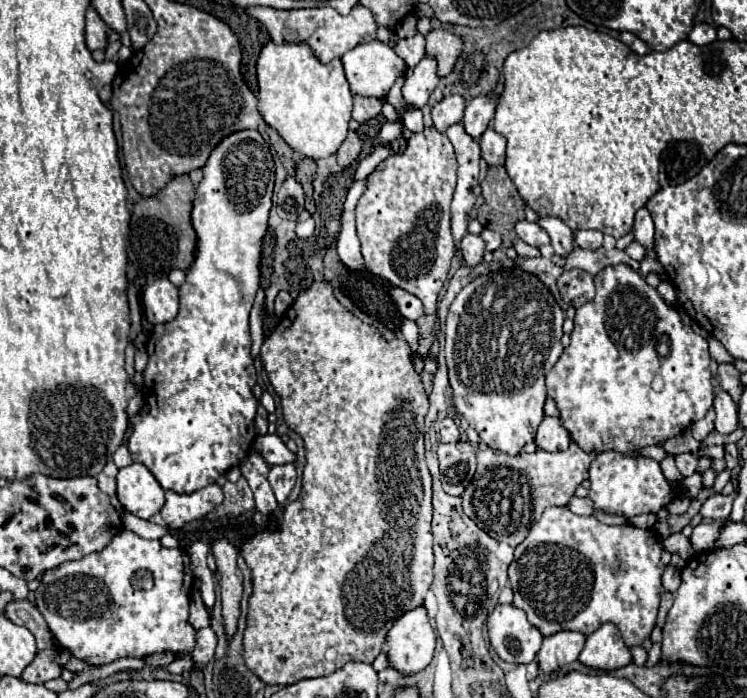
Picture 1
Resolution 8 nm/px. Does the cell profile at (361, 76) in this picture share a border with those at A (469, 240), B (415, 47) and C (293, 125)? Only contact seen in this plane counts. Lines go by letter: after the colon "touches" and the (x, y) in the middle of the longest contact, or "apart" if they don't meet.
A: apart
B: touches (399, 56)
C: touches (346, 77)

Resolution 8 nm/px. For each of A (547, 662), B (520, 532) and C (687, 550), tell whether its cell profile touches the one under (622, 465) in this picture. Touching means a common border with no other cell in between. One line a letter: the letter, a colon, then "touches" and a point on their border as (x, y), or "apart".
A: apart
B: touches (590, 465)
C: apart

